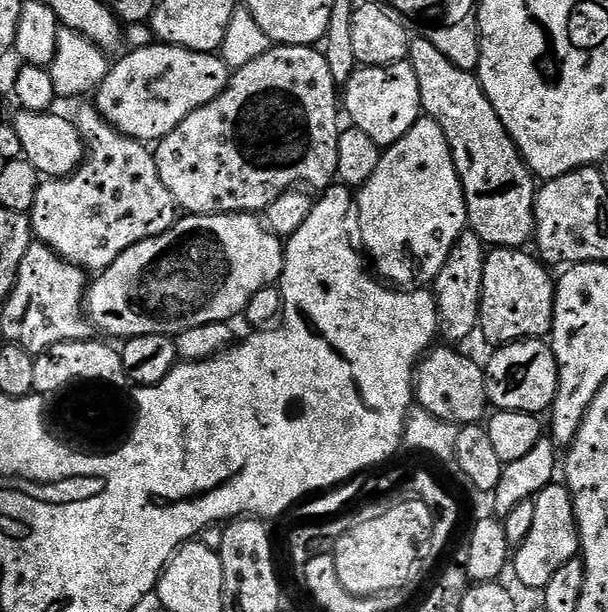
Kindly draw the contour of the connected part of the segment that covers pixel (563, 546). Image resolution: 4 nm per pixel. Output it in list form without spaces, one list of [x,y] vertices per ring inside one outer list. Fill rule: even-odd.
[[[552,481],[548,487],[539,491],[534,501],[533,526],[529,529],[529,537],[525,537],[525,541],[513,551],[513,575],[515,571],[523,587],[542,589],[549,585],[553,573],[557,573],[565,561],[580,554],[581,548],[571,490],[562,482]]]

